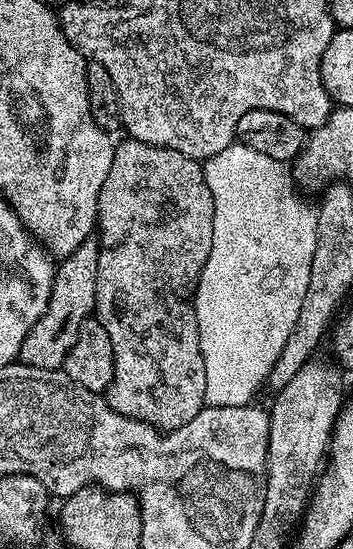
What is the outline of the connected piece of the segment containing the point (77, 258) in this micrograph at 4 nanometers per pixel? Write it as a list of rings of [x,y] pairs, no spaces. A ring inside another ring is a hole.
[[[89,238],[78,246],[78,250],[74,250],[56,264],[54,286],[50,294],[50,302],[46,306],[46,314],[42,314],[42,318],[34,322],[30,334],[26,334],[20,347],[19,363],[34,366],[38,370],[63,369],[66,358],[70,354],[70,346],[74,346],[74,338],[78,338],[78,330],[82,322],[89,319],[96,311],[99,253],[99,243]]]

